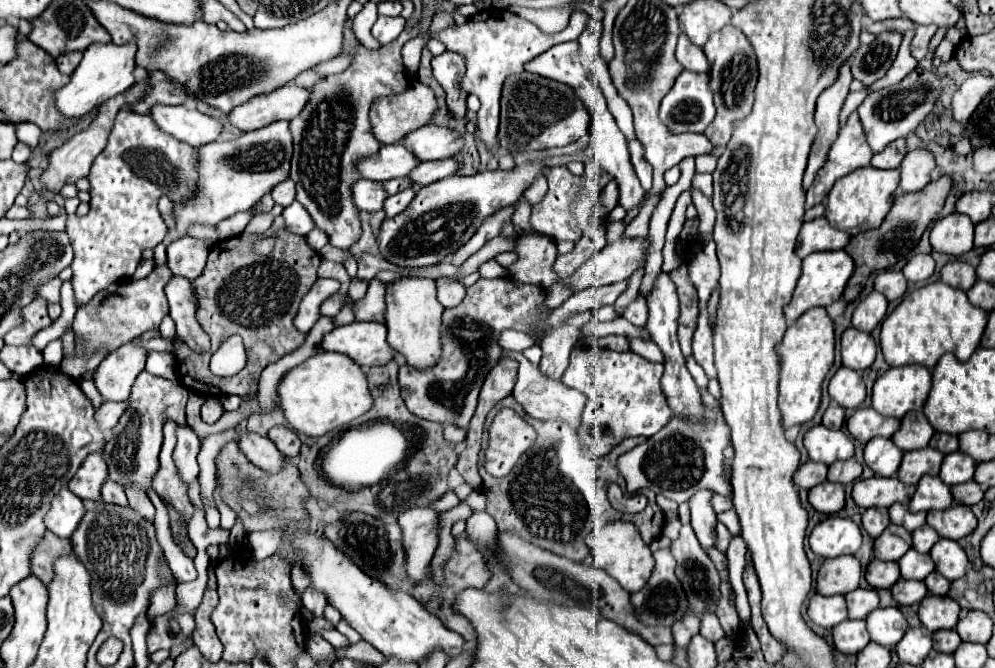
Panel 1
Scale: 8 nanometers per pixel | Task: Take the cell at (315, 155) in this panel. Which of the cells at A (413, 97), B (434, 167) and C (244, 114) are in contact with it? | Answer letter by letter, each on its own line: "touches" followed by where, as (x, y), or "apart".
A: touches (371, 104)
B: apart
C: touches (302, 107)

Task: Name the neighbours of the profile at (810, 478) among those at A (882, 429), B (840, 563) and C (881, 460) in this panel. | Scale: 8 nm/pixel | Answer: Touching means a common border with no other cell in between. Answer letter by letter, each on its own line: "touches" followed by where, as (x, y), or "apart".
A: apart
B: apart
C: apart

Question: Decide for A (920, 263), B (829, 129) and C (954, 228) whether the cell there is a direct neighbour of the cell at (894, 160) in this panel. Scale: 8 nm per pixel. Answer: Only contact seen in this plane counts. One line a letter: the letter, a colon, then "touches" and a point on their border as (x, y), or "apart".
A: apart
B: apart
C: apart

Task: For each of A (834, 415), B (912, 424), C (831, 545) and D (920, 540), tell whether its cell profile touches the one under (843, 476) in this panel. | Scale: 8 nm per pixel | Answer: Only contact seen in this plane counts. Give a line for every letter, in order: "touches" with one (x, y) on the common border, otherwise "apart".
A: apart
B: apart
C: apart
D: apart

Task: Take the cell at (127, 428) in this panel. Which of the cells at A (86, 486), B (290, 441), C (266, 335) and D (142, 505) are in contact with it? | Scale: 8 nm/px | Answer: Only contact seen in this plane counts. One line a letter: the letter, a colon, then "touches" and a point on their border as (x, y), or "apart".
A: touches (105, 464)
B: apart
C: touches (184, 385)
D: touches (138, 487)

